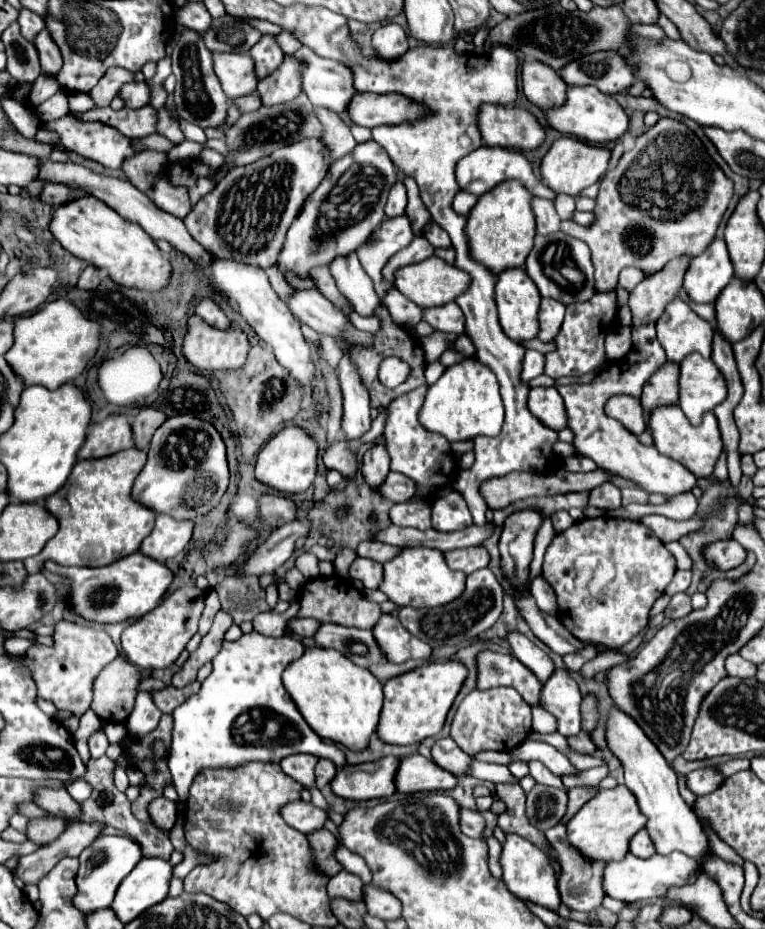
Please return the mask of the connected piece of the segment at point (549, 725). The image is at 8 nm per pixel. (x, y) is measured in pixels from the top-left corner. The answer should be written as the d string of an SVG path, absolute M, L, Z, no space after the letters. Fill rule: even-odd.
M532 707L532 715L534 715L534 719L532 719L532 729L534 731L538 731L538 733L552 733L552 731L556 731L556 719L548 713L548 711L544 711L542 707Z

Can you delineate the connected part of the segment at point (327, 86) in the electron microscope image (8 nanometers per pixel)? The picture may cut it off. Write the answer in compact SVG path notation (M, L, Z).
M300 47L294 57L304 65L300 69L300 81L310 103L334 113L346 113L346 105L358 93L352 85L354 77L350 77L350 69L338 61L322 59L306 47Z

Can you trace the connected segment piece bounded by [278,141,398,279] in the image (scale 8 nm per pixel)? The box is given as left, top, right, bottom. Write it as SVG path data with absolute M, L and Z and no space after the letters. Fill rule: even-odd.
M376 141L360 143L346 157L338 159L290 225L278 259L280 271L290 269L306 279L314 265L328 265L334 257L352 253L384 221L384 205L396 179L394 163Z

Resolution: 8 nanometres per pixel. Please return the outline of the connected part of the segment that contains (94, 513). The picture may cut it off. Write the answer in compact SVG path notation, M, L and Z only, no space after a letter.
M132 447L102 459L76 461L70 473L72 481L68 481L70 489L62 487L58 493L46 499L46 509L56 515L56 519L60 521L60 529L46 543L40 555L24 561L26 571L36 573L46 559L52 559L60 565L102 567L138 551L144 537L152 533L156 521L156 513L152 509L132 499L134 479L146 465L146 459L146 451Z

